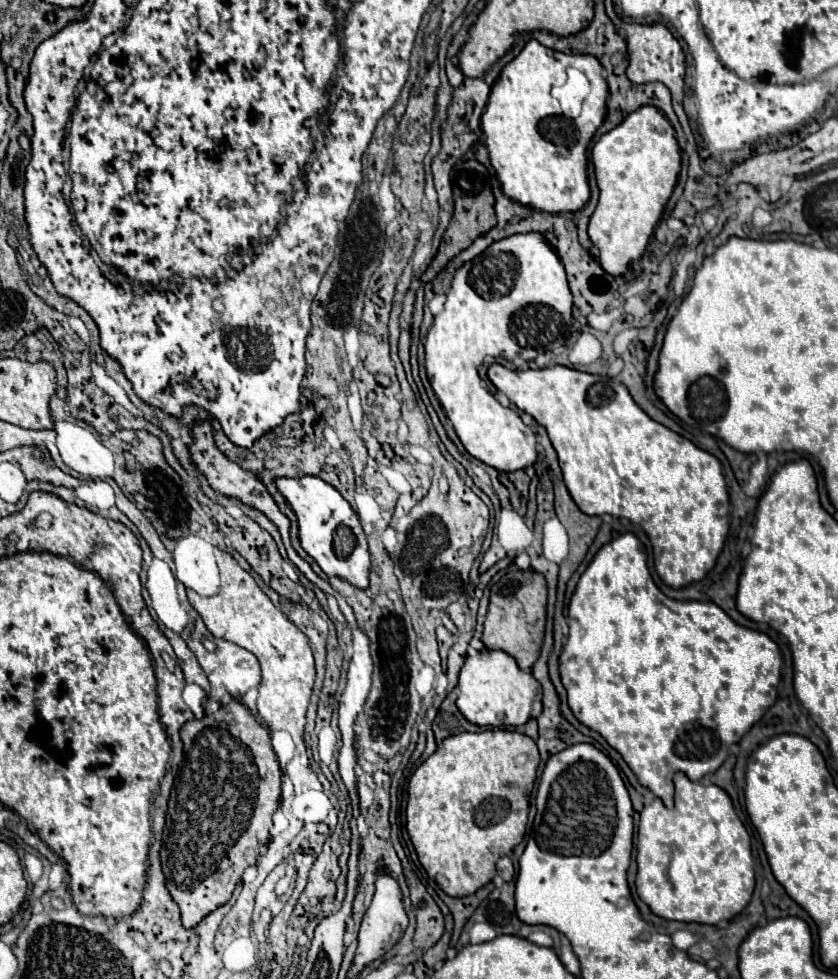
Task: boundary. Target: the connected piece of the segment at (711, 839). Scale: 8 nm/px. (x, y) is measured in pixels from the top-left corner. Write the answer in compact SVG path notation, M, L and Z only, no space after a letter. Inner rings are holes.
M684 773L674 775L674 785L676 785L674 808L668 809L660 799L655 799L652 805L646 805L640 813L636 845L638 851L636 889L640 899L648 903L650 909L664 919L716 925L722 919L732 919L734 915L738 915L752 897L756 879L750 835L734 811L732 799L722 787L690 781Z

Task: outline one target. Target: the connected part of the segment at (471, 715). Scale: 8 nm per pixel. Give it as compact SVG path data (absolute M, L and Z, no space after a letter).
M482 649L470 653L460 669L458 679L458 709L462 715L480 727L518 727L536 719L542 711L540 683L532 673L520 671L516 659L504 651Z

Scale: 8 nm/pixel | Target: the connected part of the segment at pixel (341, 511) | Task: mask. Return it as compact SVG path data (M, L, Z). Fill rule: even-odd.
M312 475L292 477L292 479L282 477L282 479L276 479L276 487L286 497L286 501L290 503L290 507L294 509L294 513L298 517L300 543L302 543L304 551L316 559L316 563L328 577L340 577L340 579L346 579L348 583L352 583L354 587L366 589L368 573L370 573L370 553L368 553L366 535L362 531L362 525L358 521L358 515L352 511L350 503L332 485L328 485L320 477L312 477ZM338 527L348 527L356 537L356 547L346 559L336 557L336 553L332 551L332 535L336 533Z

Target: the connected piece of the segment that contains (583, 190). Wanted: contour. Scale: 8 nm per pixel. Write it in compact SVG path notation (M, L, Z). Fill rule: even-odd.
M534 39L528 41L522 53L502 69L482 115L486 147L502 183L502 191L510 199L546 213L582 209L590 199L586 151L596 129L604 121L606 97L608 83L596 57L566 55L548 49ZM568 67L580 69L592 85L582 113L572 121L562 115L560 103L556 103L550 95L554 85L562 85L566 81Z

